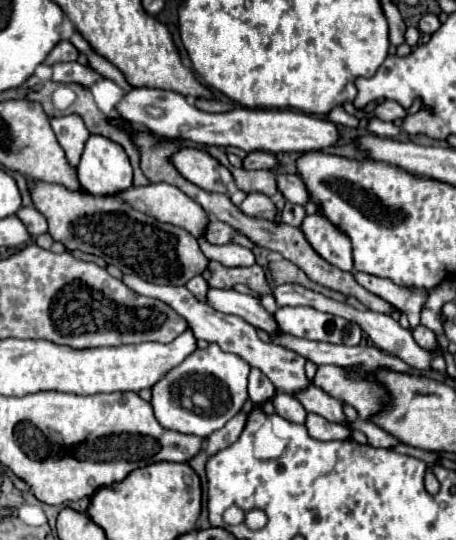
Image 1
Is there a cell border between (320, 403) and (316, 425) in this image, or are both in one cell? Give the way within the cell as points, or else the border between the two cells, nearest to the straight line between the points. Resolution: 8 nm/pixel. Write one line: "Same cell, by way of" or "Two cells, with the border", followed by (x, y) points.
Two cells, with the border (308, 413), (317, 413), (317, 415), (321, 415), (321, 417), (324, 417), (327, 421), (332, 421), (346, 426), (349, 425)

